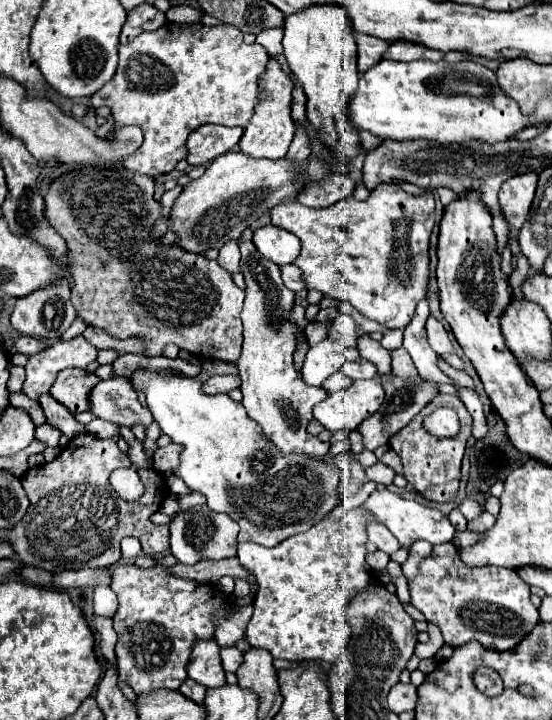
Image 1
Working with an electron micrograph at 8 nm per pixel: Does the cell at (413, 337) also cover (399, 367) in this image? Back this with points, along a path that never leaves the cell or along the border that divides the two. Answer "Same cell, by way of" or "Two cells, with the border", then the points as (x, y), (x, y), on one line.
Two cells, with the border (403, 346), (404, 349), (410, 354), (410, 357), (412, 358), (412, 361), (414, 362), (416, 369), (418, 370), (419, 376)

